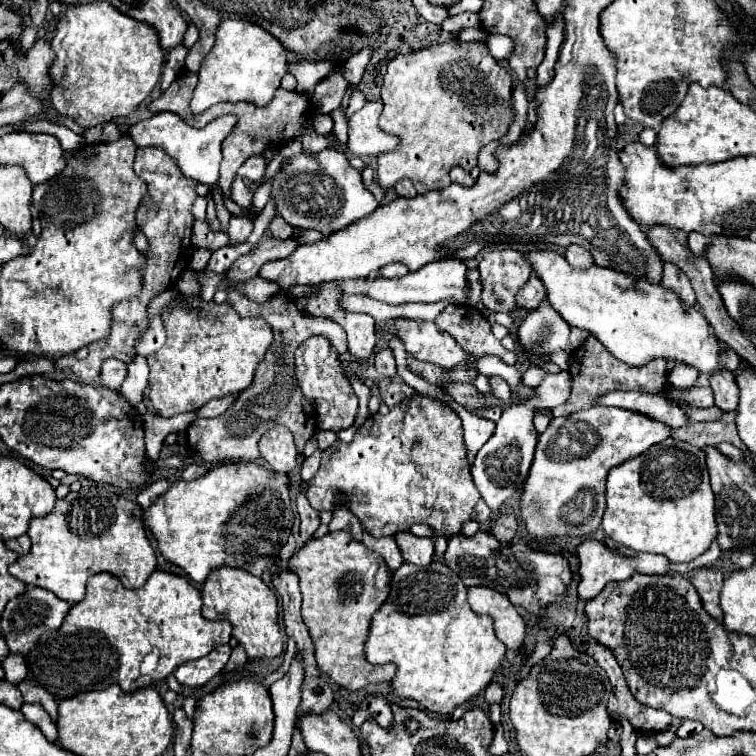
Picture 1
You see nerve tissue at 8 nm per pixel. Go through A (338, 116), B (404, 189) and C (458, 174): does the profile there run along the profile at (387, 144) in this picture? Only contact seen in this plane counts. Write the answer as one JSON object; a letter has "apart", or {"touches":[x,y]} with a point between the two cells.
{"A":{"touches":[347,134]},"B":"apart","C":"apart"}

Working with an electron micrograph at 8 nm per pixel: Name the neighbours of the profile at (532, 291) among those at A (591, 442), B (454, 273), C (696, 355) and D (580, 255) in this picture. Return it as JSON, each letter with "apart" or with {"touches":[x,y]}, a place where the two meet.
{"A":"apart","B":"apart","C":{"touches":[541,283]},"D":"apart"}

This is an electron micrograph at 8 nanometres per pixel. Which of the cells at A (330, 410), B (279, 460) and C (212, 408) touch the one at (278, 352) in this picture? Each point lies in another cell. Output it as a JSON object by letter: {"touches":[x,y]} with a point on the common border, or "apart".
{"A":{"touches":[295,351]},"B":{"touches":[288,431]},"C":{"touches":[222,412]}}

